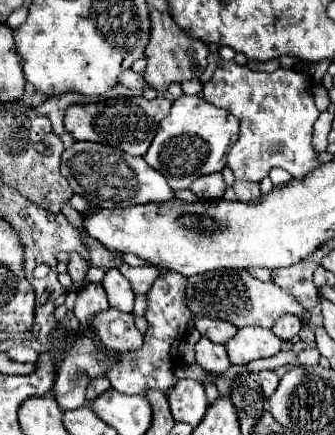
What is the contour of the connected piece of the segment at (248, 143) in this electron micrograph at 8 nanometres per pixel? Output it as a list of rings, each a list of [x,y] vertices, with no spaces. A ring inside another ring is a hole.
[[[233,60],[221,62],[217,70],[213,72],[211,80],[203,84],[205,100],[231,112],[235,118],[239,118],[241,124],[241,136],[233,144],[233,148],[227,154],[227,166],[233,170],[235,180],[247,180],[247,182],[261,182],[265,176],[269,176],[271,168],[283,168],[293,178],[303,180],[309,172],[313,172],[319,166],[317,152],[311,146],[313,136],[313,124],[319,116],[319,110],[313,102],[309,78],[297,70],[291,68],[277,68],[275,72],[253,72],[247,66],[239,66]]]

